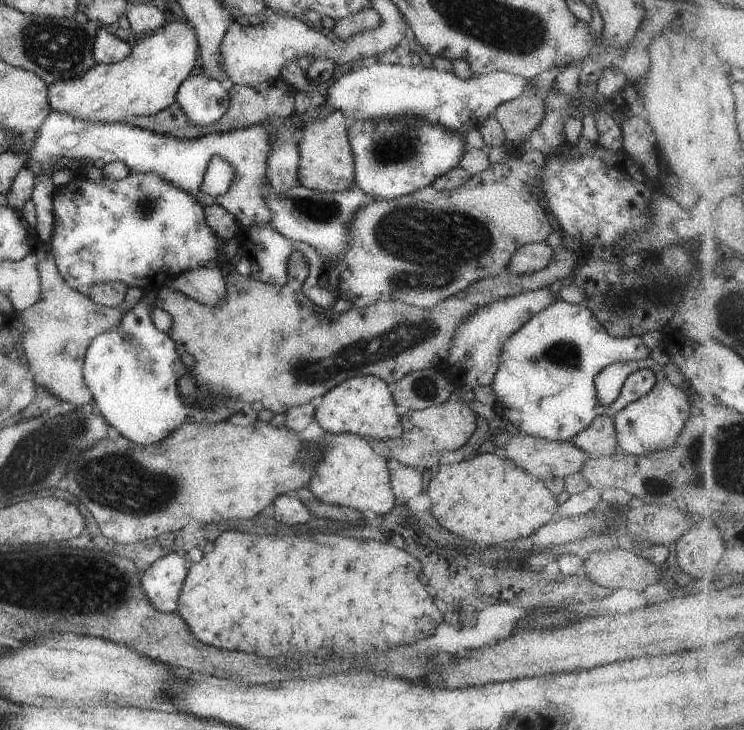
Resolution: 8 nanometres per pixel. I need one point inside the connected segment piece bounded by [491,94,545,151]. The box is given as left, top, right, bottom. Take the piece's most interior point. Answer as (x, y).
(518, 117)

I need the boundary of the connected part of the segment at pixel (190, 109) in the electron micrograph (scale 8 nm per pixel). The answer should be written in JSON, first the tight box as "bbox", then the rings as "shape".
{"bbox":[175,75,230,125],"shape":[[[189,75],[177,89],[175,100],[194,125],[210,125],[221,118],[230,105],[230,96],[223,82],[206,76]]]}

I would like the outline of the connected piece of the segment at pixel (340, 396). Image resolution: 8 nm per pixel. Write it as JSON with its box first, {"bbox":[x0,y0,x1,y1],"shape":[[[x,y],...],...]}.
{"bbox":[314,375,402,441],"shape":[[[359,375],[345,379],[330,388],[322,396],[321,404],[314,408],[314,419],[325,433],[331,435],[349,433],[377,441],[398,439],[402,426],[400,417],[395,413],[395,405],[385,381],[373,375]]]}

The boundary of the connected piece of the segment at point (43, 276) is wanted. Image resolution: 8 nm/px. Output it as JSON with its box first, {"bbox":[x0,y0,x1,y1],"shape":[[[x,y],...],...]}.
{"bbox":[15,225,125,408],"shape":[[[31,225],[25,226],[26,239],[30,244],[29,254],[38,258],[40,295],[35,304],[15,312],[15,318],[24,324],[21,344],[31,370],[31,378],[34,384],[44,386],[61,402],[68,402],[76,408],[85,406],[92,400],[92,394],[82,375],[86,348],[97,335],[118,326],[125,304],[119,307],[104,307],[95,304],[87,295],[72,289],[59,274],[53,255],[49,252],[49,244],[42,244]]]}

